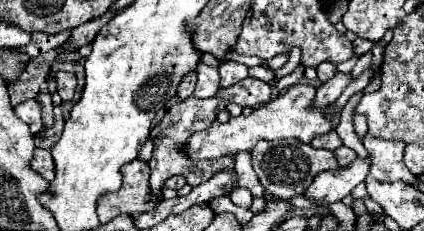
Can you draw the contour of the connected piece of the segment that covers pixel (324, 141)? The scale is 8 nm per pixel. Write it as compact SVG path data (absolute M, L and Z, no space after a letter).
M329 132L329 134L317 136L317 138L313 140L313 144L319 146L319 148L325 148L325 150L337 150L343 142L341 142L341 138L337 136L337 132Z

